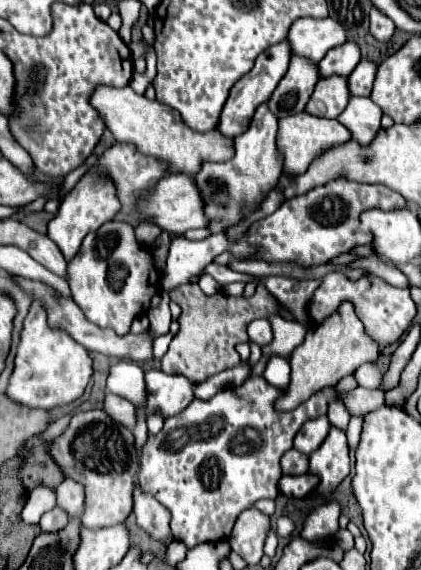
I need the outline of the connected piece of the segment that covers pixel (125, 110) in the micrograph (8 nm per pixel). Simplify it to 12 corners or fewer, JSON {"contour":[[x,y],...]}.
{"contour":[[96,86],[90,104],[118,142],[194,174],[232,140],[198,134],[130,86]]}

